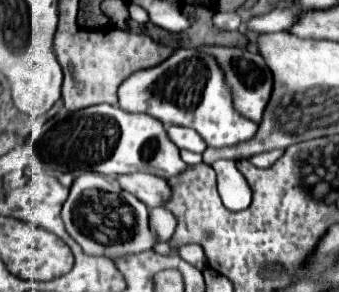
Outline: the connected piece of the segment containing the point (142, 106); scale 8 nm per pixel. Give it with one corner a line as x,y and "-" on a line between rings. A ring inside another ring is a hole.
175,50
165,62
139,70
119,86
119,106
127,112
143,112
163,124
187,126
197,130
207,146
225,148
251,140
257,134
257,124
243,118
233,106
225,72
217,66
211,54
201,50

